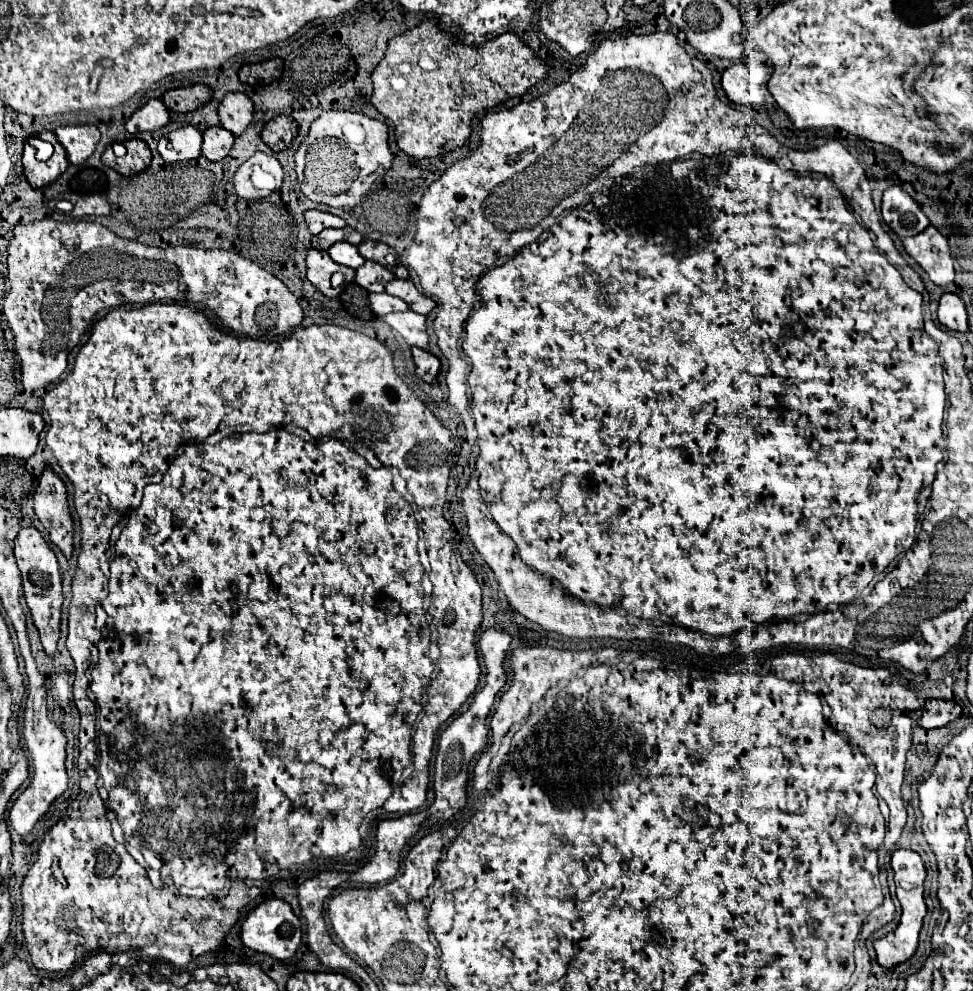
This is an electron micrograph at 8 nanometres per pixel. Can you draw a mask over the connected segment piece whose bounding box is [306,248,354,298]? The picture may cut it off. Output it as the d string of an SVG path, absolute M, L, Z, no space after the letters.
M312 248L308 252L308 258L306 258L306 264L308 264L308 280L328 298L336 298L340 294L340 290L332 288L330 286L330 276L334 272L342 272L346 274L346 282L350 284L354 280L354 270L348 268L348 266L338 266L326 250L316 250Z

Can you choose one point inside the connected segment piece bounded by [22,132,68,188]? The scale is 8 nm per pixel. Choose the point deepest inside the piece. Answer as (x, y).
(39, 174)

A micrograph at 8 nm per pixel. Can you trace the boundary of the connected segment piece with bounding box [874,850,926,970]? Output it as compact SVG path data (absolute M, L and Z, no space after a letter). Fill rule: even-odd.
M896 850L892 854L892 870L894 870L894 882L896 882L896 896L902 904L902 918L900 918L898 928L892 934L888 934L882 940L876 940L874 944L876 960L884 970L892 970L896 964L902 964L914 956L918 948L918 934L922 928L922 918L926 916L926 904L924 904L926 870L924 870L924 862L920 854L912 850Z

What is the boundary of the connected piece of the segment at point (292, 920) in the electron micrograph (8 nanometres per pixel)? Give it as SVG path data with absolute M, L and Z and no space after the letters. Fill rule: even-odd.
M266 900L246 916L246 920L242 922L240 938L248 948L256 952L264 952L276 960L290 960L302 942L302 924L288 902Z

